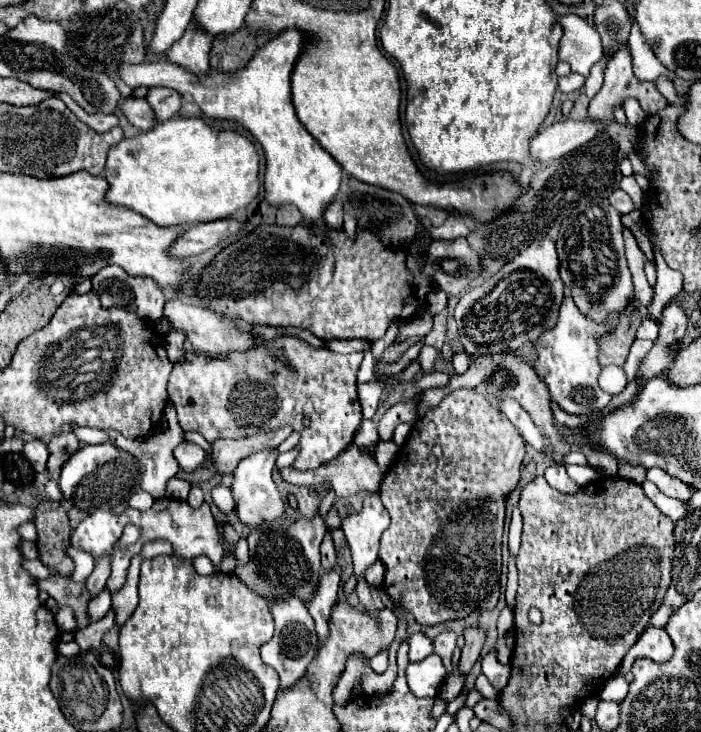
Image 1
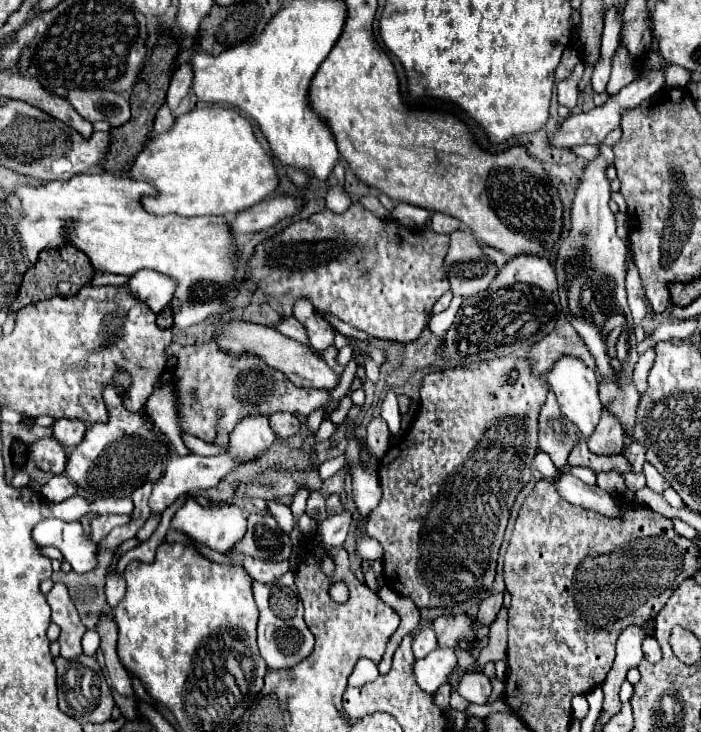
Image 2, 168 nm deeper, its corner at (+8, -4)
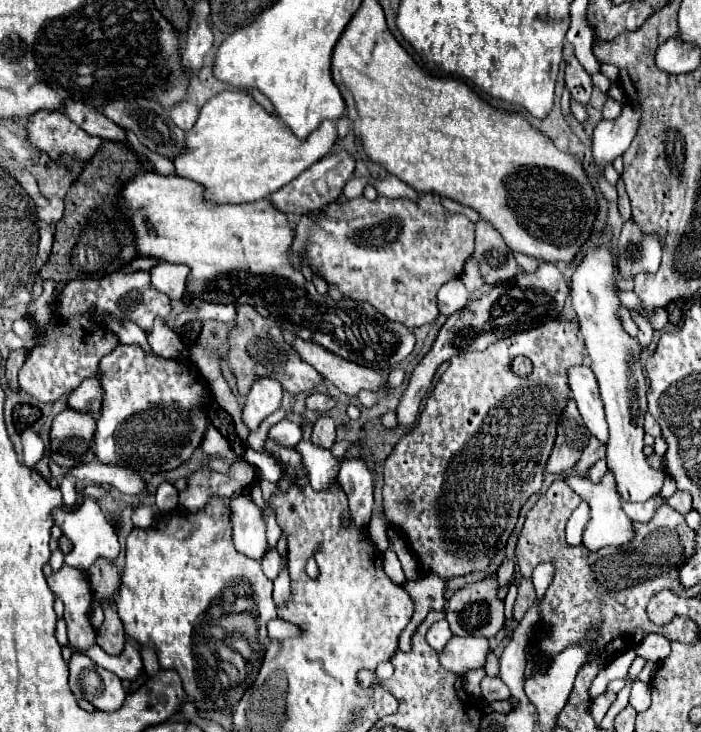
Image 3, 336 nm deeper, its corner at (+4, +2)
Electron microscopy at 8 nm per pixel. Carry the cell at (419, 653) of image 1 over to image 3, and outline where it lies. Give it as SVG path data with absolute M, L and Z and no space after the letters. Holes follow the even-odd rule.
M442 619L442 621L436 621L436 623L428 629L428 633L426 633L428 645L432 645L432 649L436 649L436 651L442 651L450 637L452 637L452 633L450 633L450 627L448 627L448 623L446 623L444 619Z

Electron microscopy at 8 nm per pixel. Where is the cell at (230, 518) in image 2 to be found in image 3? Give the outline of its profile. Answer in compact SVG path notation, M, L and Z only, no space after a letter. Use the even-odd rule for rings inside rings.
M246 495L230 497L226 503L236 551L248 555L250 559L262 559L268 549L266 523L262 511Z

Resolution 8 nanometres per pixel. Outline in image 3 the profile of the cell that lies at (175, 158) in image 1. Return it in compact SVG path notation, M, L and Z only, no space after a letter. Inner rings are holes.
M234 89L222 91L206 101L196 125L186 131L182 153L172 157L172 163L178 177L202 185L204 201L236 205L266 199L322 159L334 143L336 125L332 121L324 121L320 129L300 141L278 117L268 115L250 95Z

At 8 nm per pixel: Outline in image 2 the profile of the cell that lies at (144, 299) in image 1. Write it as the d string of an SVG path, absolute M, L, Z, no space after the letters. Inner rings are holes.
M140 269L136 275L130 277L128 287L154 313L160 313L172 301L174 291L176 291L176 281L152 269Z

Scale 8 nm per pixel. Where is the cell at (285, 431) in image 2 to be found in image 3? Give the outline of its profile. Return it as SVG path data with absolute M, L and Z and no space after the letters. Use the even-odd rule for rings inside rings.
M314 391L314 393L312 393L312 395L308 395L308 399L306 399L306 409L308 409L308 411L328 413L332 407L334 407L332 397L328 397L328 395L320 393L320 391Z

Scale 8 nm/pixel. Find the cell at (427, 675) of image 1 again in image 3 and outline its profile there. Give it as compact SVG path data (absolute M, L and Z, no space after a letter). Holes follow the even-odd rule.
M452 637L448 647L440 651L440 665L454 675L464 675L470 669L480 669L488 651L488 639L484 637Z

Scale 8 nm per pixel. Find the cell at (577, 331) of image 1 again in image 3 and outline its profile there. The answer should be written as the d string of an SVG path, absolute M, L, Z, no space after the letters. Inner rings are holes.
M576 365L568 371L570 395L578 405L578 411L584 419L588 431L598 437L602 443L608 441L608 425L604 419L604 407L598 395L598 383L588 365Z

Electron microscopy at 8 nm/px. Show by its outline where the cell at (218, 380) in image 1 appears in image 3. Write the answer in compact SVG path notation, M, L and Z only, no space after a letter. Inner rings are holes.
M236 305L236 307L238 307L238 319L236 319L236 327L228 333L230 349L226 353L226 363L230 365L230 369L236 377L240 395L246 395L252 389L252 381L256 381L258 377L278 379L282 389L290 391L292 395L314 391L316 387L320 387L324 383L322 375L316 373L308 363L304 363L298 357L298 353L290 347L290 343L284 341L282 331L278 329L276 321L262 317L250 305Z

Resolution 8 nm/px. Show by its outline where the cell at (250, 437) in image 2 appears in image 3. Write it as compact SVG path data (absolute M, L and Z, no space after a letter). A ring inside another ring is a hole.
M258 379L244 403L242 419L250 431L258 431L260 423L282 405L282 387L274 379Z

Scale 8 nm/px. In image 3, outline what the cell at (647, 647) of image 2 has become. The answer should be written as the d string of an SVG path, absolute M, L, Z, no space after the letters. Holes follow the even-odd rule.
M648 635L644 641L638 643L636 655L644 657L646 661L660 663L662 659L666 659L670 655L670 641L662 635Z

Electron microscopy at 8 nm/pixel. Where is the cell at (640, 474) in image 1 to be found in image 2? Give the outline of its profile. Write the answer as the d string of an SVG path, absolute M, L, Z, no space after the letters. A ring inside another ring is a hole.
M634 443L634 447L630 445L630 449L628 449L628 453L624 453L628 459L630 459L630 463L634 465L634 473L640 473L642 471L642 463L646 461L646 447L644 447L644 443Z

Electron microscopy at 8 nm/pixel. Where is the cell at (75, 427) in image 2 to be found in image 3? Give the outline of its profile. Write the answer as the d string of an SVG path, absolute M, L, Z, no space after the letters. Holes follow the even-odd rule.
M96 377L96 379L82 381L82 385L70 393L66 407L74 409L74 411L84 411L84 413L96 417L96 413L100 411L100 403L102 403L102 389L100 389L100 381Z

